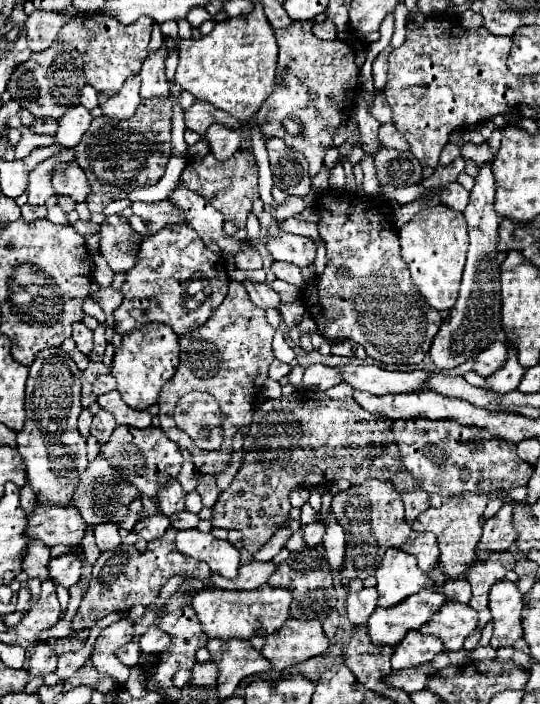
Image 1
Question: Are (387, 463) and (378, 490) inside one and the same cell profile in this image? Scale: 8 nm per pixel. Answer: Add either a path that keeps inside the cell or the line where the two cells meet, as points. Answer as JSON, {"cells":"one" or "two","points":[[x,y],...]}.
{"cells":"two","points":[[352,485],[362,485],[362,483],[370,479],[391,481],[402,498],[406,521],[411,524]]}

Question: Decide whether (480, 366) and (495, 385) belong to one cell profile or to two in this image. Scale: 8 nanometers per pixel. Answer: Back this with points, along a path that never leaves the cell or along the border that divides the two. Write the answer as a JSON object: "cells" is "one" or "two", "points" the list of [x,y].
{"cells":"two","points":[[486,378],[505,365],[509,355],[507,344]]}

